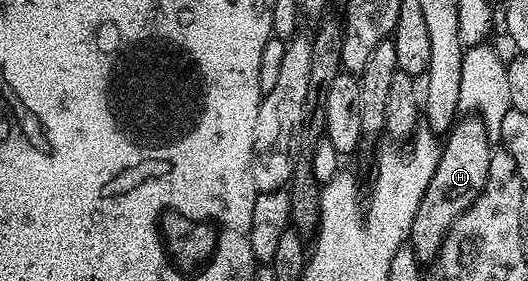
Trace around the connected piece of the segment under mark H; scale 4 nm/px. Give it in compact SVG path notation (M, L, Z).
M476 113L462 114L449 128L443 139L441 156L437 158L435 173L411 221L407 243L417 255L418 263L428 265L436 259L441 243L457 218L477 200L479 193L483 193L494 150L495 143L489 138L487 125Z

